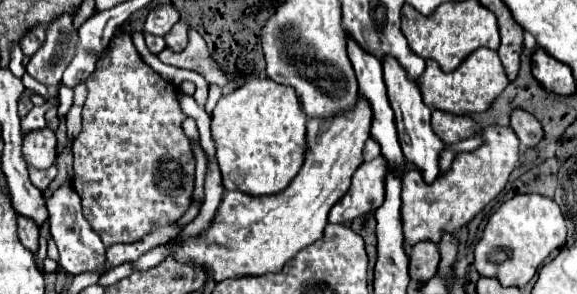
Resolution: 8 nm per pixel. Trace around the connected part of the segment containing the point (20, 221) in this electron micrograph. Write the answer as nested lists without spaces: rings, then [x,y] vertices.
[[[25,215],[17,217],[17,227],[19,227],[19,239],[29,251],[37,251],[39,247],[39,227],[33,219],[27,219]]]

